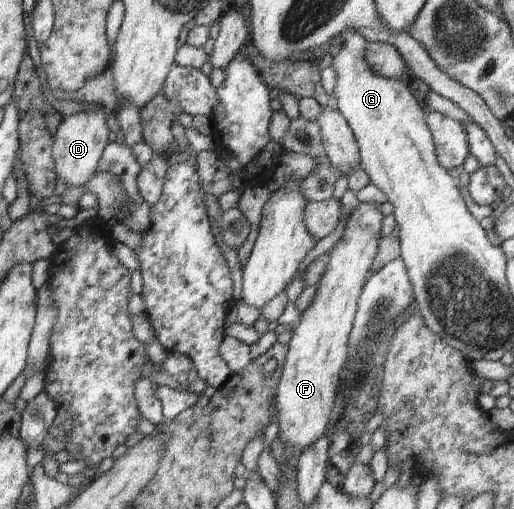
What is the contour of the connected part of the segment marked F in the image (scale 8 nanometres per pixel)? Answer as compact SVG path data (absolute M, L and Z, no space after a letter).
M360 202L352 210L342 237L328 252L326 271L314 285L314 297L301 313L301 318L291 331L291 340L287 343L289 350L276 388L274 404L278 410L278 437L284 447L293 447L300 453L328 429L330 412L336 399L338 375L348 359L347 343L358 298L382 237L384 216L380 206L376 202Z

